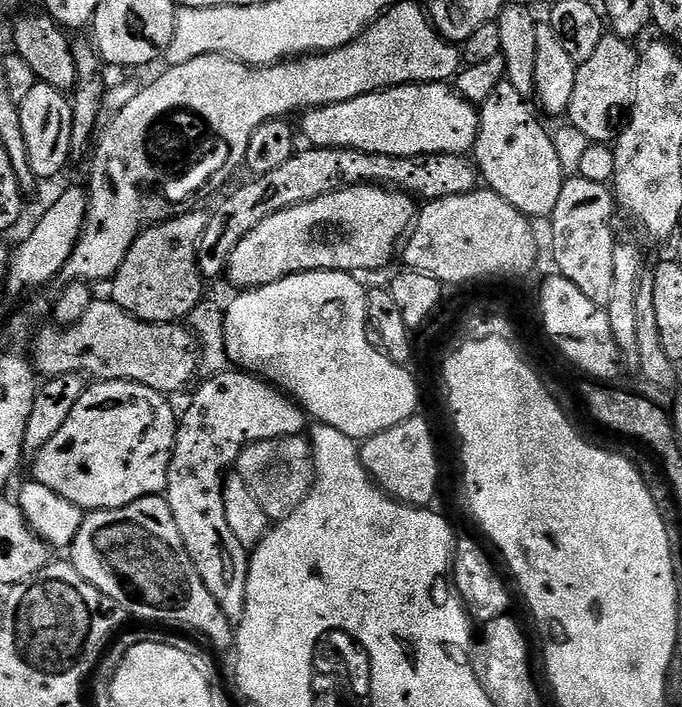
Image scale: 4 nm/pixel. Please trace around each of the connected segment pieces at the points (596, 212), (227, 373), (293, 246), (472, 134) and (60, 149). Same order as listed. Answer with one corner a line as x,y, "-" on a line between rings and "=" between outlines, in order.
578,174
567,177
562,186
562,195
558,197
558,206
554,206
550,217
552,223
552,260
556,263
555,271
565,276
590,302
598,307
607,309
610,302
610,294
614,291
614,250
618,243
618,237
612,233
612,219
618,213
618,201
613,189
608,184
590,182
=
225,370
216,375
209,375
207,378
201,379
202,382
196,388
196,393
192,396
192,401
188,404
188,409
182,412
178,420
176,429
176,444
172,448
172,461
168,467
168,486
166,489
166,499
170,510
174,514
174,522
178,522
178,534
182,534
182,542
186,546
186,554
190,554
190,562
194,562
194,570
198,570
198,578
202,578
202,582
206,586
206,590
210,590
210,594
214,598
214,602
218,602
218,606
222,610
222,614
226,614
226,618
233,622
238,622
244,616
246,610
246,582
248,581
248,561
250,559
249,549
243,548
237,538
234,538
233,531
230,530
229,523
226,522
226,510
223,504
223,488
226,473
235,465
240,451
246,444
253,443
257,440
278,440
285,436
299,436
305,430
304,420
306,421
306,413
295,400
289,398
279,388
268,383
267,380
250,372
243,370
=
371,182
337,188
335,192
328,192
310,202
295,204
258,222
258,226
254,226
254,230
250,230
250,234
246,234
246,238
242,238
238,246
234,246
228,259
226,280
229,280
236,290
247,290
261,288
299,272
361,274
360,272
372,272
375,268
384,268
392,260
396,243
398,248
401,241
409,235
417,215
417,201
409,193
389,190
=
447,83
442,84
403,84
402,86
398,86
397,88
385,88
382,92
371,92
370,94
366,94
365,96
359,96
358,98
354,98
350,102
338,102
337,104
331,104
330,106
326,106
325,108
313,108
311,110
305,111
303,113
304,121
301,122
299,131
302,133
304,131
304,136
309,141
307,142
313,148
350,148
354,152
366,152
370,156
463,156
465,154
471,153
476,146
476,139
478,138
478,134
480,133
480,114
477,108
477,105
474,105
468,101
465,96
460,95
459,92
456,91
455,87
449,86
=
36,83
34,90
19,101
22,138
26,138
28,165
41,181
56,176
68,164
68,155
74,152
72,146
72,105
61,89
48,84

